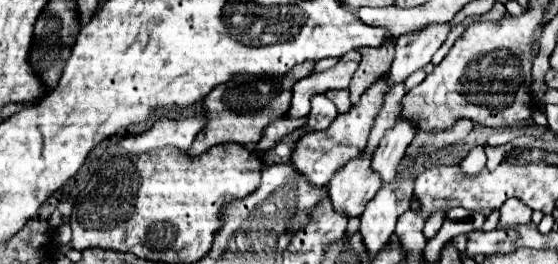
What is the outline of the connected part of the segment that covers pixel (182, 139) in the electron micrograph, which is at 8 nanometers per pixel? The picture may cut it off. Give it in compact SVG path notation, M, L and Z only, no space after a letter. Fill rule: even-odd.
M192 117L182 121L170 121L170 119L156 121L150 131L136 137L128 137L126 147L132 153L148 153L152 149L162 149L162 147L172 147L186 153L204 125L206 125L204 117Z

